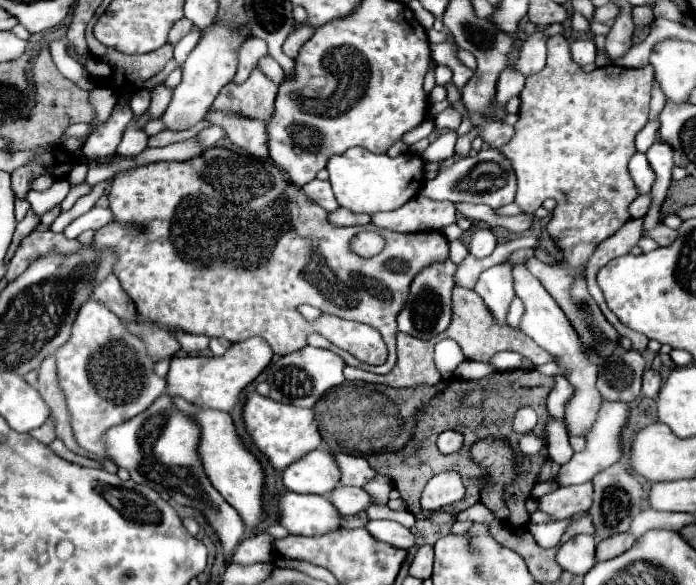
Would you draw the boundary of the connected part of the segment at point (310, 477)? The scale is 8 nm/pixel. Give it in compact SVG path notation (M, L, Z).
M317 448L299 462L283 470L283 484L287 490L301 494L329 494L337 488L341 474L329 450Z

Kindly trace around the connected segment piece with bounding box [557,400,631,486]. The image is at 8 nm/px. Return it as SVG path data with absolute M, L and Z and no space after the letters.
M603 400L601 406L599 406L599 410L597 410L597 418L595 418L591 430L587 430L587 434L585 434L585 448L581 452L575 452L573 458L565 466L561 466L559 476L557 476L557 482L561 486L589 482L605 466L611 466L617 460L621 460L621 456L623 456L623 450L621 450L621 434L623 434L627 422L629 422L629 414L631 414L629 404Z

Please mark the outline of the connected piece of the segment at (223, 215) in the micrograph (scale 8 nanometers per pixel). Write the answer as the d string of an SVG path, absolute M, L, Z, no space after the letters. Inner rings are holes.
M209 148L187 162L157 162L117 174L109 192L109 208L117 222L103 226L95 234L95 246L109 246L117 252L115 276L141 314L141 326L129 322L125 322L125 326L147 344L147 352L153 360L179 352L181 346L173 334L169 334L171 328L177 326L191 334L227 338L229 342L243 342L245 338L261 336L279 356L301 350L309 342L309 346L339 354L349 366L387 374L397 362L395 338L399 330L395 326L395 318L403 310L409 284L417 272L425 270L425 266L445 262L449 258L449 240L439 230L401 234L373 224L337 228L327 222L327 212L311 204L301 188L289 184L285 174L271 164L271 160L239 156L225 148ZM127 222L139 222L145 230L133 232L127 228ZM361 230L375 230L383 234L387 244L381 254L373 258L359 258L349 250L349 240ZM302 304L313 304L327 314L309 322L297 310Z

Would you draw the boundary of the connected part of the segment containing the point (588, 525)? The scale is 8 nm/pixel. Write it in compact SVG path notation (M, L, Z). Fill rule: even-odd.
M585 512L581 518L573 520L573 522L567 526L567 530L565 530L565 534L563 534L563 542L565 542L565 540L569 540L571 536L579 534L579 532L595 534L595 530L593 530L593 522L591 522L591 518L589 518L589 514L587 514L587 512Z

